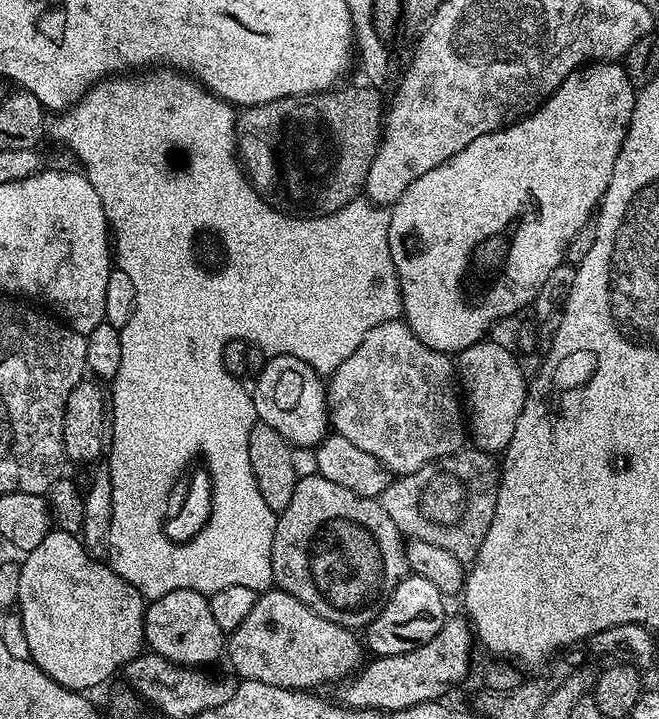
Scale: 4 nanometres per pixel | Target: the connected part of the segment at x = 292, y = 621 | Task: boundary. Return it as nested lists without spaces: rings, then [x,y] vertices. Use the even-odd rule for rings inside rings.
[[[268,590],[257,595],[246,622],[227,637],[226,660],[227,656],[241,681],[316,690],[319,684],[347,681],[361,667],[366,652],[353,629],[322,618],[290,594]]]

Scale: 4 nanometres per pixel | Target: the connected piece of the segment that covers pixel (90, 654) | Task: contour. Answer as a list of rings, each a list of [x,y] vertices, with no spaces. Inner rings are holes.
[[[57,528],[48,532],[34,550],[25,553],[19,580],[16,608],[20,610],[27,655],[33,664],[62,687],[88,692],[143,651],[145,597],[117,576],[110,566],[93,560],[77,535]]]

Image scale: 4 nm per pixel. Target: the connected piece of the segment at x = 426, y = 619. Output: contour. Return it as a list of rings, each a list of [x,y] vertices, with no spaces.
[[[411,574],[405,576],[390,594],[378,618],[373,620],[363,633],[363,647],[373,657],[393,656],[430,642],[430,638],[434,638],[434,634],[438,634],[438,630],[442,630],[444,625],[446,619],[444,604],[446,597],[438,590],[438,586],[434,586],[434,582],[426,582],[426,578],[421,576]]]

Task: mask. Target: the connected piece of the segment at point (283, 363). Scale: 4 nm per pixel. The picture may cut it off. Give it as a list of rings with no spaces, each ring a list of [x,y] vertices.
[[[273,356],[265,363],[264,369],[258,373],[255,377],[256,385],[251,385],[250,391],[252,393],[252,401],[254,402],[254,410],[256,411],[257,421],[266,426],[274,426],[274,430],[278,430],[278,434],[282,434],[282,438],[286,438],[288,443],[293,446],[299,446],[301,448],[313,448],[324,439],[325,436],[329,435],[330,432],[330,413],[328,411],[328,398],[326,395],[326,384],[325,381],[319,376],[318,373],[312,369],[309,364],[302,362],[298,358],[293,356]]]

